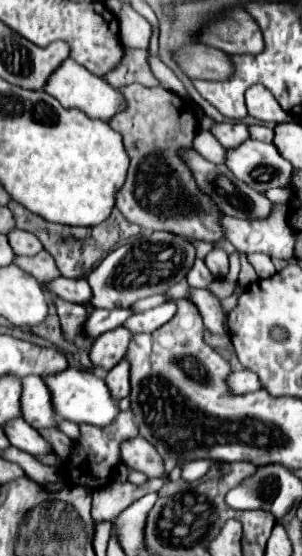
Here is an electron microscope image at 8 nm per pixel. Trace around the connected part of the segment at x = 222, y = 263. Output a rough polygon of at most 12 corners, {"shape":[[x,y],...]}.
{"shape":[[220,247],[206,257],[212,275],[228,275],[228,255]]}

